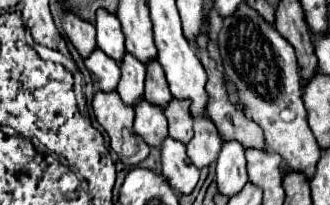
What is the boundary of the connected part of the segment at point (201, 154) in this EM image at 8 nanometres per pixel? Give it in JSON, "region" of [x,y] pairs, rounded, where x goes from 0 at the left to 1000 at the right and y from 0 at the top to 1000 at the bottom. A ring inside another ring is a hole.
{"region":[[[588,580],[588,668],[570,698],[570,766],[576,785],[612,824],[630,815],[642,785],[661,776],[661,746],[673,727],[673,678],[661,668],[661,639],[648,600],[630,580]]]}

